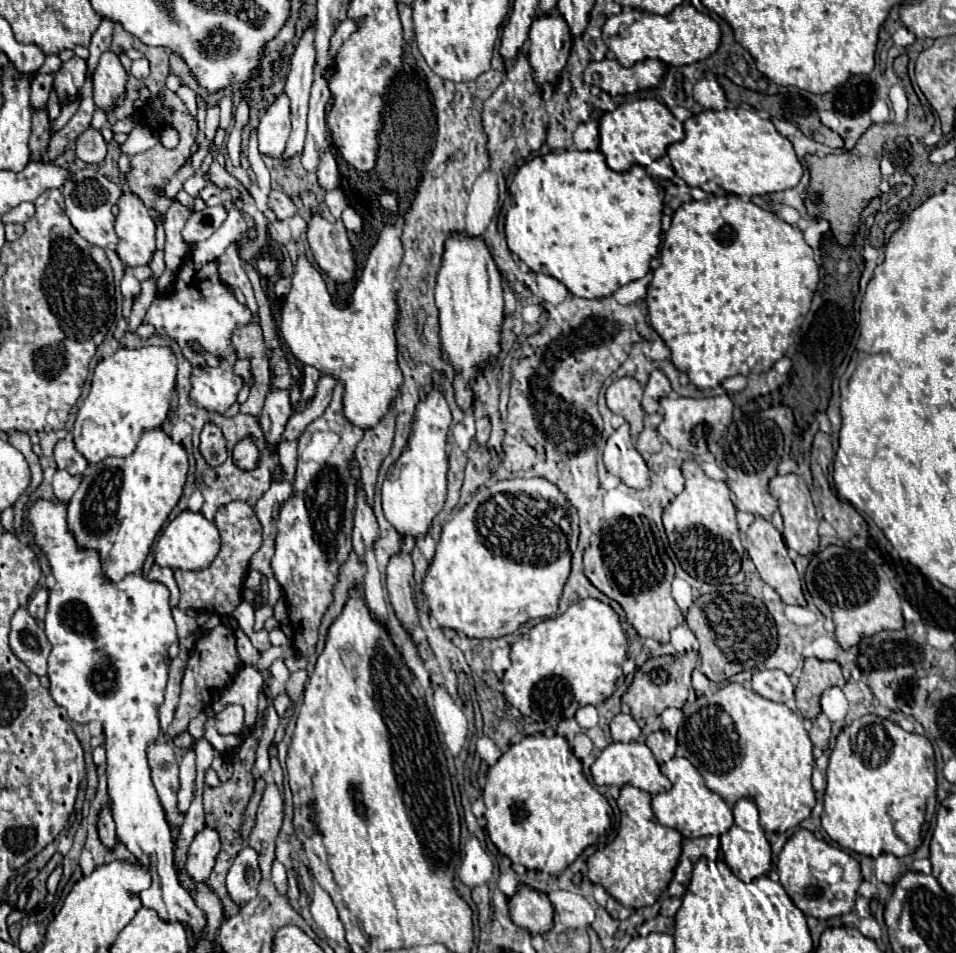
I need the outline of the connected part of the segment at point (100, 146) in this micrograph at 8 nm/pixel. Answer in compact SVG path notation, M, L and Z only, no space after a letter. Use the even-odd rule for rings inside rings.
M88 127L80 137L78 137L78 147L76 155L86 161L86 163L98 163L106 157L106 141L98 131Z

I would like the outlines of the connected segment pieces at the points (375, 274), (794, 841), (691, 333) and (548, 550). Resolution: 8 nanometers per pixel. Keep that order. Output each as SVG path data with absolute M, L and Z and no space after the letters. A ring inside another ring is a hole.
M386 225L374 245L374 249L368 255L366 267L355 282L351 297L352 302L345 307L338 307L332 303L331 295L326 289L326 283L318 269L314 269L306 255L300 253L298 261L294 265L292 275L292 289L286 295L280 309L279 331L284 342L292 352L292 355L302 361L304 365L312 365L324 375L332 375L334 379L342 381L346 393L342 397L342 413L346 421L352 425L358 425L362 431L372 429L378 425L378 421L386 415L386 409L402 395L402 369L398 365L398 343L396 343L396 289L394 279L396 271L402 259L402 243L400 243L402 229L396 225Z
M798 829L790 839L788 843L784 845L782 853L778 855L778 875L780 875L780 883L784 885L786 893L790 895L790 899L794 901L794 905L804 913L804 915L812 915L816 919L830 919L830 917L840 917L840 915L846 915L854 909L854 901L856 901L856 891L858 891L858 885L862 883L862 875L860 875L860 865L856 859L852 859L846 851L842 849L834 849L834 851L828 851L830 845L816 839L810 831L806 829ZM816 857L826 857L822 859L822 863L834 863L834 865L840 865L844 869L842 873L842 879L836 883L836 885L828 885L826 881L818 881L814 875L812 875L812 869L810 869L810 863L812 859Z
M734 194L723 196L710 195L704 201L690 201L682 203L678 211L672 217L672 227L664 237L664 247L660 255L660 267L654 269L652 283L648 285L646 305L648 305L648 317L654 331L666 341L666 345L672 351L672 363L684 371L690 377L690 383L694 383L698 389L706 387L718 387L726 377L732 375L750 375L750 373L766 373L772 369L772 365L782 359L788 351L788 347L794 343L794 337L810 309L812 295L818 285L818 265L814 261L814 253L810 245L806 245L802 231L798 227L788 225L780 217L776 217L772 211L766 211L750 200L743 200Z
M530 477L530 479L504 479L498 481L490 487L480 487L474 495L472 501L468 505L464 505L460 511L456 511L452 515L452 519L444 525L440 541L436 545L436 557L430 563L424 583L422 583L422 593L426 597L426 603L430 607L430 613L436 617L440 627L450 627L454 631L460 631L468 637L476 637L476 639L486 639L486 637L504 637L514 633L516 629L520 629L524 623L528 623L530 619L546 619L550 615L554 615L558 611L558 601L562 597L562 589L568 581L570 575L570 561L572 561L572 553L578 545L578 511L574 509L574 505L570 505L570 501L566 499L566 495L550 481L546 481L544 477Z

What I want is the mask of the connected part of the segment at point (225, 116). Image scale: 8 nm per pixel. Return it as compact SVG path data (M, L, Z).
M224 95L220 101L220 127L222 129L228 127L230 117L232 117L232 99L230 99L230 95Z

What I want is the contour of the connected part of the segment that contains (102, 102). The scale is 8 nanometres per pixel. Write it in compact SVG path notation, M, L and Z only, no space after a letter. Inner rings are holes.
M112 51L102 53L98 67L94 71L94 103L96 109L112 113L116 109L116 99L124 93L128 73L124 71L118 55Z

